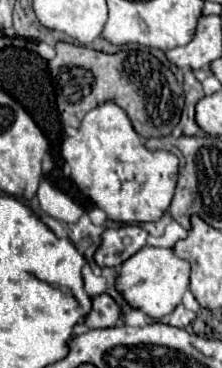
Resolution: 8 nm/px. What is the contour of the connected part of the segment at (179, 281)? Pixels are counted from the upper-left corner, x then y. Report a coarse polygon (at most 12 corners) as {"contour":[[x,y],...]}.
{"contour":[[145,246],[121,264],[115,288],[159,320],[181,304],[189,264]]}

